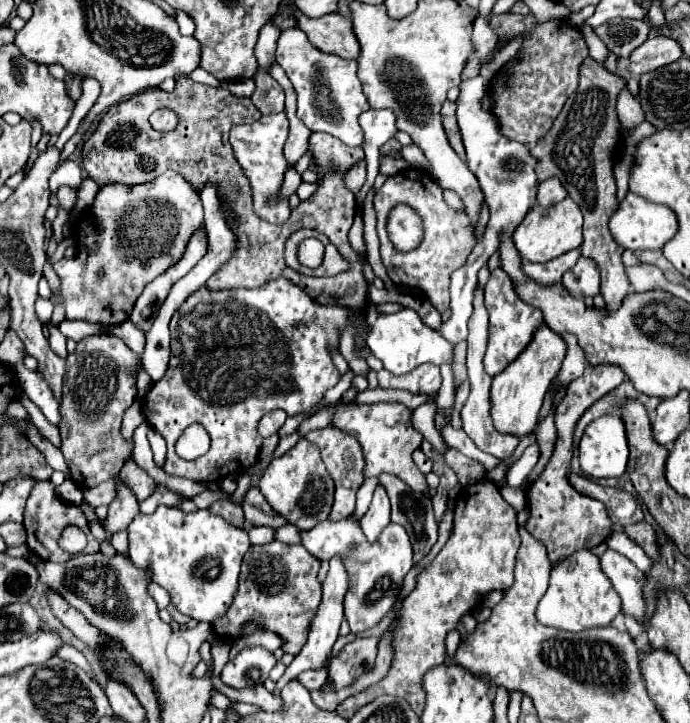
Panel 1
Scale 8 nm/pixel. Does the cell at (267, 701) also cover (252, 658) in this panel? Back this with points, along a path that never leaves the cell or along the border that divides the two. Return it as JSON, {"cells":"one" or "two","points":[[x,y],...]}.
{"cells":"two","points":[[220,677],[221,681],[223,681],[225,685],[228,685],[229,687],[235,689],[256,688],[259,685],[263,685]]}

